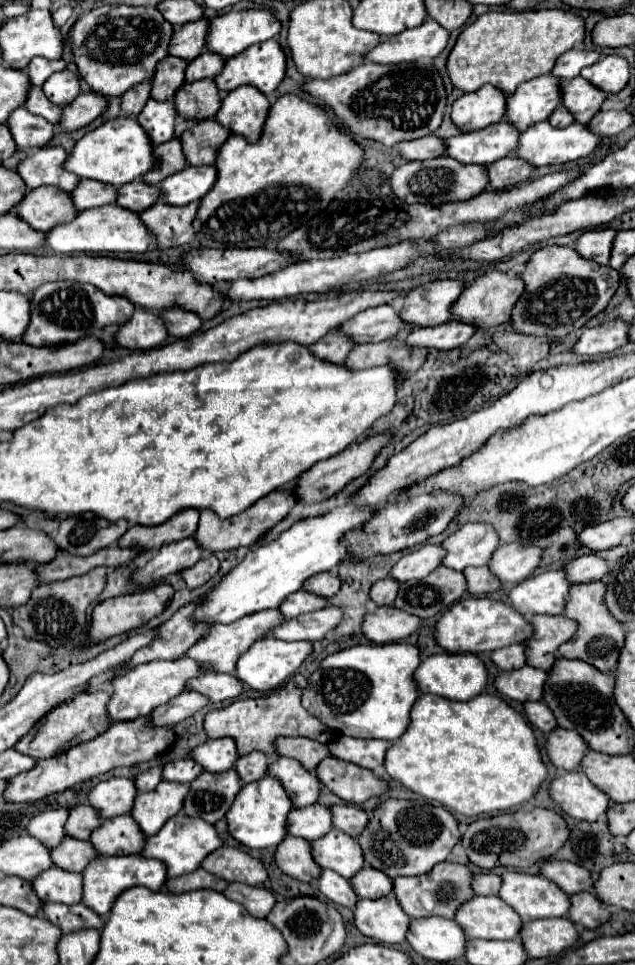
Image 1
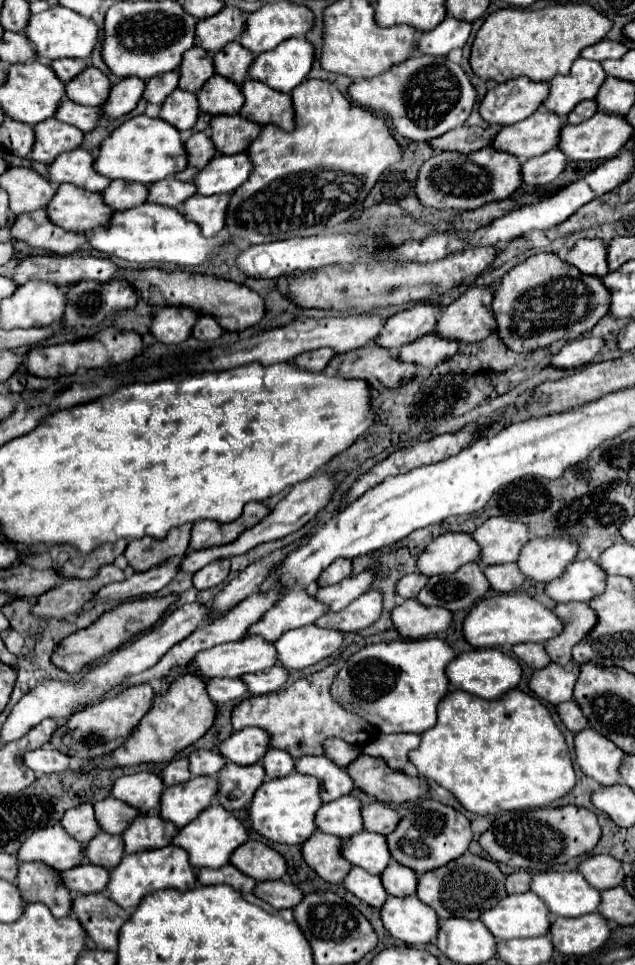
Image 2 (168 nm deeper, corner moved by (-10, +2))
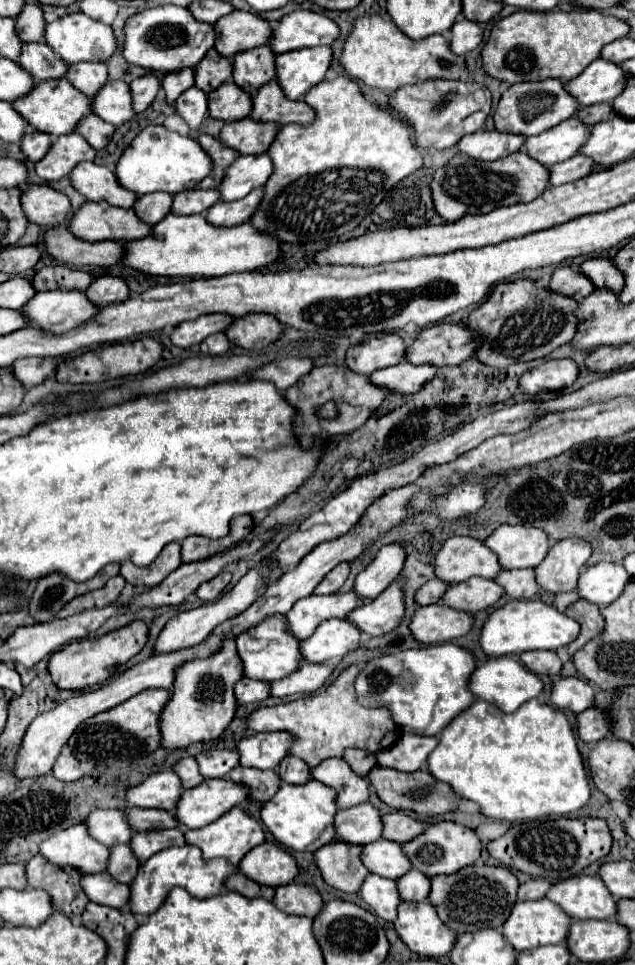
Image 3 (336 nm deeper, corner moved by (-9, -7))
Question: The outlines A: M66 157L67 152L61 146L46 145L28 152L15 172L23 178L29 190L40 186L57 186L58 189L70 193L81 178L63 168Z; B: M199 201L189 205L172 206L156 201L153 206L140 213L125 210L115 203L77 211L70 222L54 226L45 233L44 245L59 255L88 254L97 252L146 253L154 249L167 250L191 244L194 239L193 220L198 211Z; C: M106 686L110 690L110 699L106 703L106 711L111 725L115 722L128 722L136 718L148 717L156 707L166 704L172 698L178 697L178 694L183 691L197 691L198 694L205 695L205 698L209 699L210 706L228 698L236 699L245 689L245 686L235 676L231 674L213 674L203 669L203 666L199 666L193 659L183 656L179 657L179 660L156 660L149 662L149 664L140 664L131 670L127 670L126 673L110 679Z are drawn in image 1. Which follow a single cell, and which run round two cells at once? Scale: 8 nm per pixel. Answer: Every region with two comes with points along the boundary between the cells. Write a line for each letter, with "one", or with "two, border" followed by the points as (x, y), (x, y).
A: one
B: two, border (138, 213), (137, 215), (140, 220), (153, 237), (156, 247)
C: two, border (206, 671), (194, 676), (185, 685), (185, 690)

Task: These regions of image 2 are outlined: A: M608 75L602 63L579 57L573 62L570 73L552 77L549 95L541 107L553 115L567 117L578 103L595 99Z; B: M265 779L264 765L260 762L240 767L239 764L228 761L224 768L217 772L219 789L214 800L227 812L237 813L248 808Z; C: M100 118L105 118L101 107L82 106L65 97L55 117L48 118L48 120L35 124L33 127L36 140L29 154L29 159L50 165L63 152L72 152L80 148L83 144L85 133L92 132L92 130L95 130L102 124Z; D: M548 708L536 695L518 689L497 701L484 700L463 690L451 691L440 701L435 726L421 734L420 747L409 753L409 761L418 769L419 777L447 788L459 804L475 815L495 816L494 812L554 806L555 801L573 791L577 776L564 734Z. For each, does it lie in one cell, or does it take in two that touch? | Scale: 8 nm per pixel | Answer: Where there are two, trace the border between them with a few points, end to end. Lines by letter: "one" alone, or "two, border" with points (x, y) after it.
A: one
B: one
C: two, border (54, 117), (75, 125), (85, 132)
D: one

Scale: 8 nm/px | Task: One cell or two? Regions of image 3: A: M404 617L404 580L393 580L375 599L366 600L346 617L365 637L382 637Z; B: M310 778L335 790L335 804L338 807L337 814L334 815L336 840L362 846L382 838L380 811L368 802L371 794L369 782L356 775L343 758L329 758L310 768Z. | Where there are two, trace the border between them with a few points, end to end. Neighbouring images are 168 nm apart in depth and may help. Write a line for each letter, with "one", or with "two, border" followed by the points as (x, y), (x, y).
A: one
B: two, border (367, 802), (352, 806), (338, 810)

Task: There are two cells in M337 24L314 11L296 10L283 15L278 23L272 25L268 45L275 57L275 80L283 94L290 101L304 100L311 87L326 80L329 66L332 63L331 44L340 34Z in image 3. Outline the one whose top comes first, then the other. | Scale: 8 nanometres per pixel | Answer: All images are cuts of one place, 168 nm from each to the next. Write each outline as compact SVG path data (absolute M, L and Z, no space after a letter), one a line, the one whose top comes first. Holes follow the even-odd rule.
M296 10L272 25L268 45L275 55L308 47L331 46L339 32L337 24L325 14Z
M331 46L287 51L275 57L275 80L287 99L304 100L311 87L326 80L331 63Z

